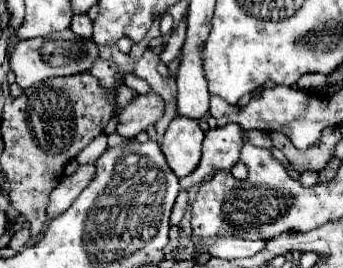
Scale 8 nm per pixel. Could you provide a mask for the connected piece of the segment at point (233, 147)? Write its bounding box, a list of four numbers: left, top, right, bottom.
[180,124,244,190]

